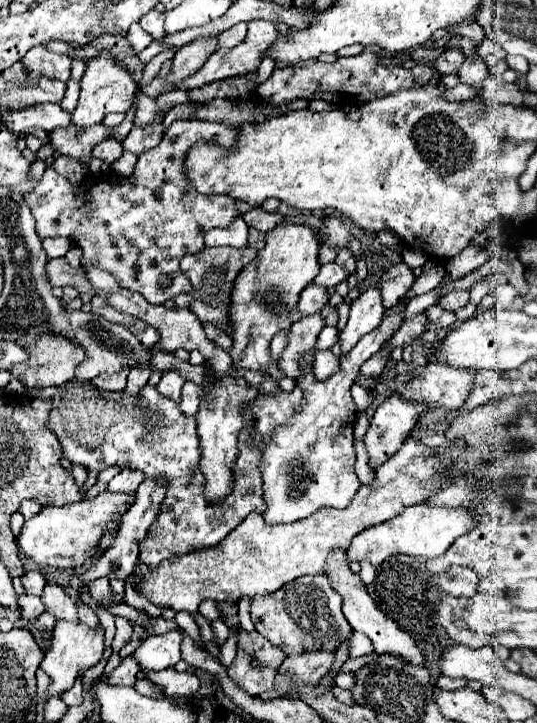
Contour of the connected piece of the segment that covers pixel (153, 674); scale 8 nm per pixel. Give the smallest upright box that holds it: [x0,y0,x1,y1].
[141,669,201,697]

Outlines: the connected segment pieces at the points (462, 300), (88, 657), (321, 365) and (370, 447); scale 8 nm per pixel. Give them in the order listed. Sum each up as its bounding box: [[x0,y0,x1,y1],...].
[[439,289,469,311],[41,621,103,697],[313,351,341,381],[363,393,425,469]]

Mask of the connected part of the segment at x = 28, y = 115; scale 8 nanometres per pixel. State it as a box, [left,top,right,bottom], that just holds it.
[5,103,71,133]

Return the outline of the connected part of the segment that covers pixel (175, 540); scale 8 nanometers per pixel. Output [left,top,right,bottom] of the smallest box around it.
[47,354,313,567]

